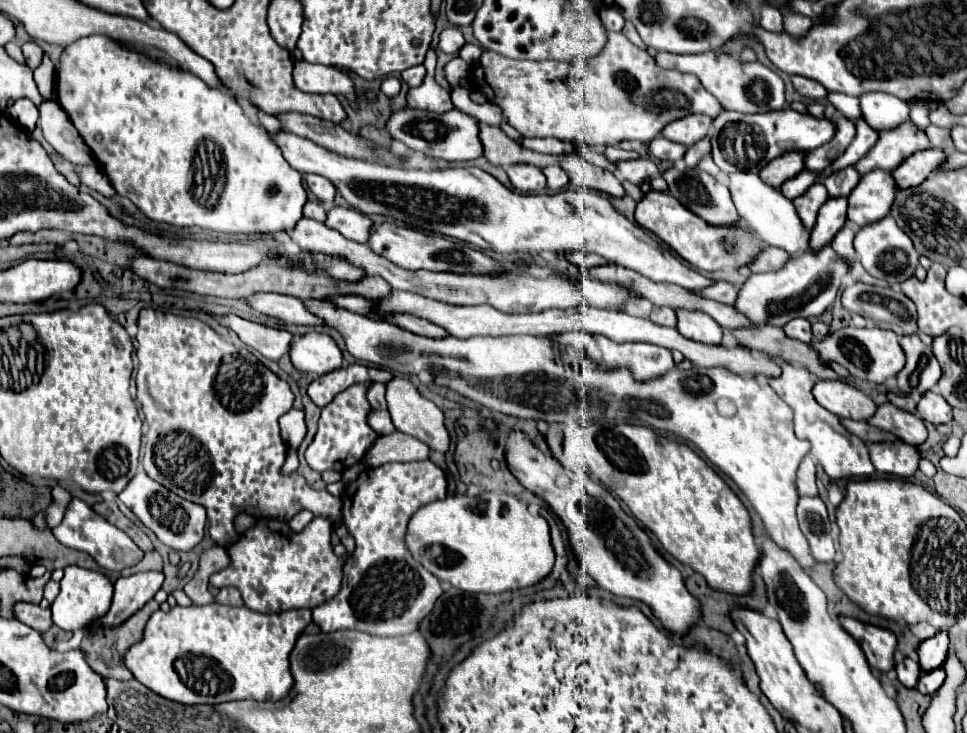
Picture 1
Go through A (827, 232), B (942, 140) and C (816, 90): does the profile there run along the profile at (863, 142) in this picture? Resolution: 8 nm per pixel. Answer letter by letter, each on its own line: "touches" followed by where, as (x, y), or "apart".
A: apart
B: apart
C: apart

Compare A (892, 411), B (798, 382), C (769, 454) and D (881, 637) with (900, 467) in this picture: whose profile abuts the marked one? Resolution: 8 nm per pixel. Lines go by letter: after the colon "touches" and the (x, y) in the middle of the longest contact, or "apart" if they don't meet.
A: touches (908, 443)
B: touches (870, 458)
C: apart
D: apart

